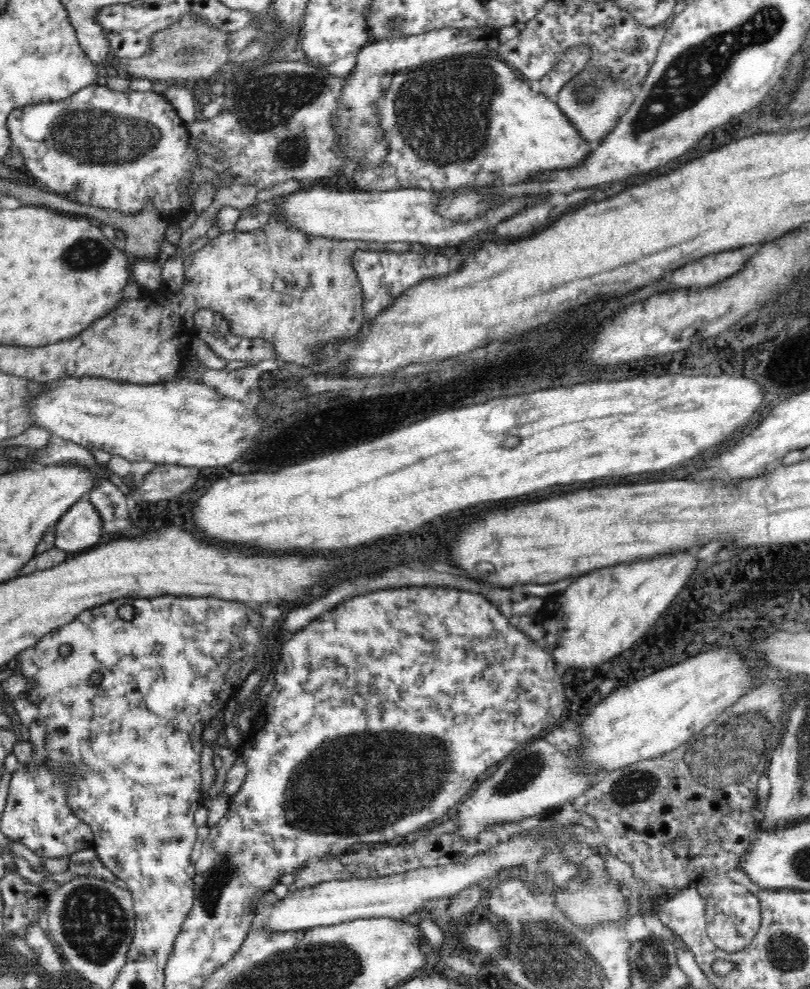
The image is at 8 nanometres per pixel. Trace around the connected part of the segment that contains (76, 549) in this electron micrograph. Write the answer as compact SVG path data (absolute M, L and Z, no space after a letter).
M87 494L71 507L55 526L55 546L76 555L101 542L102 517Z

